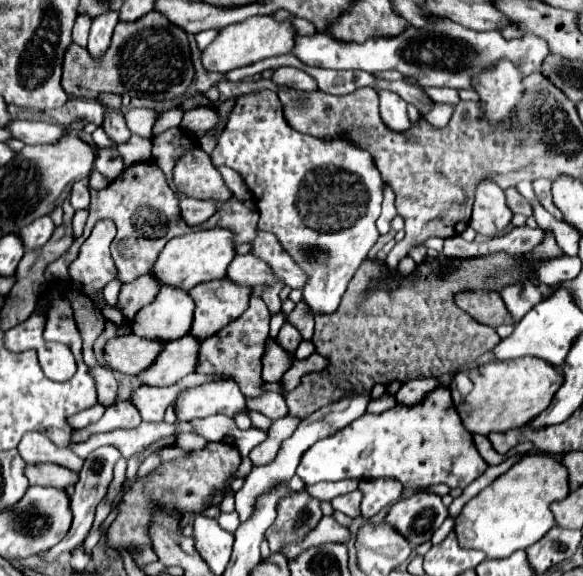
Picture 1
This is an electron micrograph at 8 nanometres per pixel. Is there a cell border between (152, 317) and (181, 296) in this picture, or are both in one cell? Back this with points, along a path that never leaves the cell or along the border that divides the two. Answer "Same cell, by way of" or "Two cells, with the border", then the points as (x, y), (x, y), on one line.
Same cell, by way of (169, 305)

